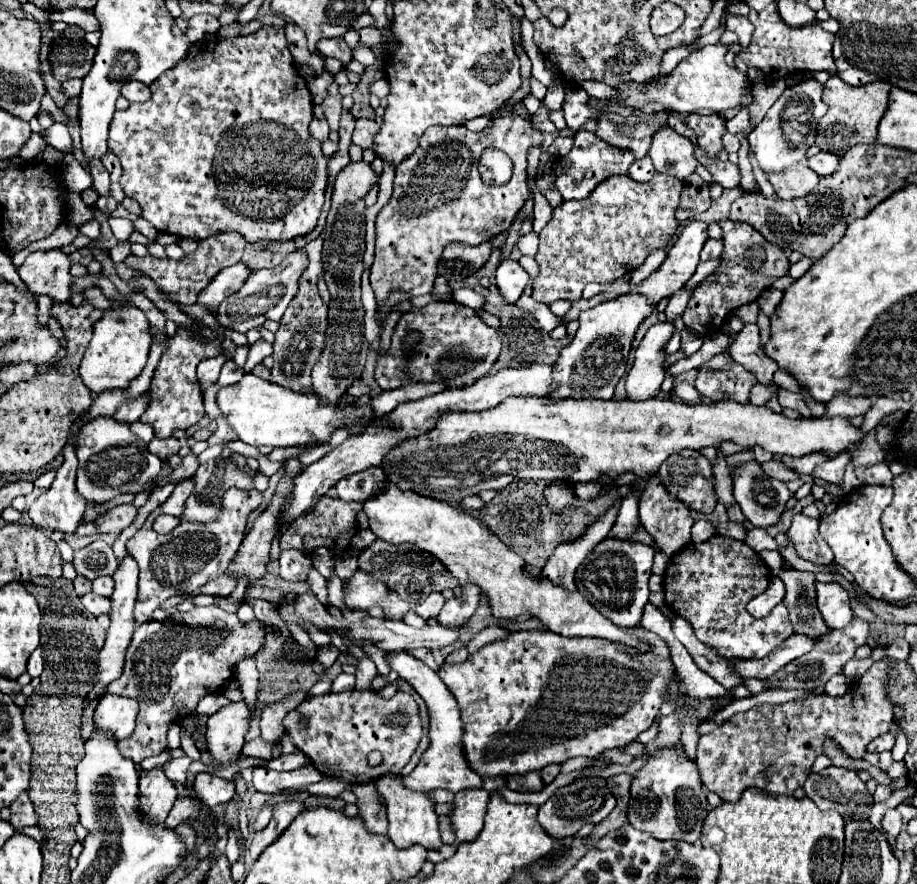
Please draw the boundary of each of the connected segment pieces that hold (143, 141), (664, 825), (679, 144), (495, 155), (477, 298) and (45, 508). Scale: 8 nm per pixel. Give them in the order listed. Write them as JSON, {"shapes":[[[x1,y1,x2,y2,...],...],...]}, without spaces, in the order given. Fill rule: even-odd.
{"shapes":[[[262,26,260,30,248,34,248,36,236,36,226,40,200,40,194,42,188,50,188,56,176,66,164,72,152,86,152,98,142,104,130,104,126,110,116,112,114,120,110,124,110,136,108,136,108,150,112,150,122,164,122,176,120,184,128,198,134,198,142,212,140,216,148,220,158,232,168,232,178,238,192,238,192,240,204,240,208,236,220,234,220,232,238,232,246,238,246,242,258,242,258,240,272,240,272,242,288,242,298,236,306,236,312,232,318,224,320,210,324,206,324,192,328,184,328,158,320,150,320,142,310,136,308,124,312,122,312,100,306,86,306,80,298,74,298,68,292,60,292,54,286,48,286,36,284,28,276,26]],[[676,746,656,750,634,774,634,780,630,784,628,820,636,830,648,832,656,840,684,840,692,844,700,838,706,816,708,802,696,762,686,754,676,752]],[[670,126,662,128,650,146,650,158,654,162,656,172,676,176,686,180,698,166,694,156,694,144,686,138,676,134]],[[488,148,480,158,478,172,480,172,484,184,500,186,510,180,512,168,510,168,510,160,504,152,500,152,496,148]],[[461,288,453,292,454,301,475,311,484,310,485,298,473,290]],[[76,444,64,446,64,464,58,468,54,484,40,498,36,498,30,504,30,508,28,508,28,514,30,514,32,522,34,522,34,526,38,526,42,530,64,532,64,534,74,532,80,526,82,514,84,514,84,510,88,506,88,502,76,492,76,468,78,468,78,460,76,460,74,448,76,448]]]}

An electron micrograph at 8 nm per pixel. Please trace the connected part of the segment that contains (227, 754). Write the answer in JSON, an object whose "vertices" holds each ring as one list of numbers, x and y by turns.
{"vertices":[[232,702,208,718,206,746,216,764,228,764,238,758,244,746,244,734,248,732,248,718,250,718,250,708,246,706,246,702]]}

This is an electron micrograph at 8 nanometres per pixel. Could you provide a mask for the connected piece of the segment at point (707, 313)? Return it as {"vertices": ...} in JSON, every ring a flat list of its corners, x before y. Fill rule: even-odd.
{"vertices":[[724,218,718,224,722,228,722,242,724,242,723,260,718,270,714,270,708,278,704,278,696,286,696,290,688,300,688,308,682,314,686,330,698,336,720,334,726,318,736,308,740,308,742,304,754,302,762,290,770,288,776,278,786,276,790,268,786,254,776,244,770,244,768,240,764,240,764,236,758,230,754,230,750,224,732,222,730,218],[732,256,742,256,742,265,739,264,738,268,733,268,732,264,729,264]]}

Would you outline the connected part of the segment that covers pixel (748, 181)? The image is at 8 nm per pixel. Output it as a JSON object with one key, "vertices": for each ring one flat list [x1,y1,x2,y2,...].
{"vertices":[[738,134,738,138,740,138,740,142,742,142,742,148,738,150,738,156,740,156,738,166,740,166,740,172,742,172,742,182,740,182,740,186,744,188,744,192,754,192,758,184,756,184,756,178,754,178,754,174,752,174,752,166,750,166,750,162,748,162,748,140,744,138,744,134]]}

